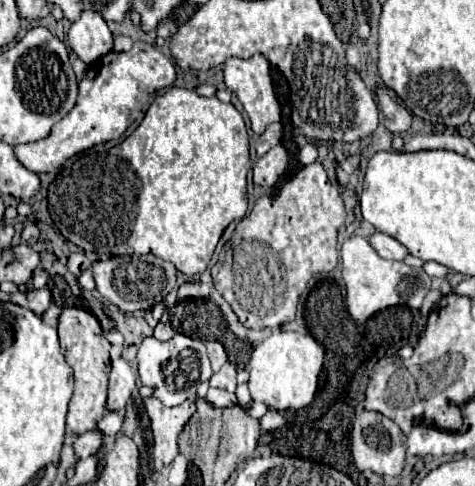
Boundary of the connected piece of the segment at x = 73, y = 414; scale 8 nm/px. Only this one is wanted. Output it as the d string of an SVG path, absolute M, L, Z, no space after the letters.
M63 309L58 320L57 332L61 341L61 351L65 355L65 361L71 365L75 373L75 391L73 399L69 403L67 413L67 429L81 435L87 431L93 431L99 423L99 419L105 413L105 401L107 401L107 390L109 372L111 369L109 341L105 339L99 321L95 315L91 315L85 309Z

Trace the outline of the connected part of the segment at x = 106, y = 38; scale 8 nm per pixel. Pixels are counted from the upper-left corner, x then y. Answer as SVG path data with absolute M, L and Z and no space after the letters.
M83 11L81 17L71 25L67 37L71 49L87 65L113 51L113 35L105 19L95 11Z

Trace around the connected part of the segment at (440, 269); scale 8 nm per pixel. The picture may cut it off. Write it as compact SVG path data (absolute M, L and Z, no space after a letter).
M429 261L429 263L425 263L423 265L423 269L425 269L425 273L429 275L429 277L447 277L447 273L449 273L449 269L445 267L445 265L441 265L441 263L435 263L435 261Z

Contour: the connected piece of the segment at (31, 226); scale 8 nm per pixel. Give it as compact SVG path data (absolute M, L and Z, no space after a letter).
M33 221L25 223L25 227L23 227L23 241L29 243L29 245L35 245L37 239L39 239L39 229L37 229L37 225L35 225Z

